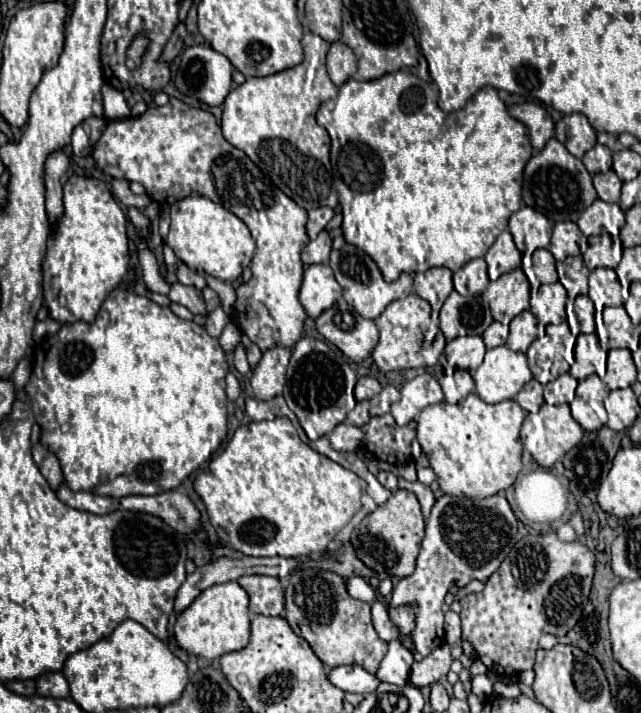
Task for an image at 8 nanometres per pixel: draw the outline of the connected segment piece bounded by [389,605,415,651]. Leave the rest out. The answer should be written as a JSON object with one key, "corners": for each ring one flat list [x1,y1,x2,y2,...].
{"corners":[[403,605,403,607,391,607,389,609,389,617,393,619,393,623,401,629,401,643,413,651,413,639,411,639,411,631,415,625,415,605]]}

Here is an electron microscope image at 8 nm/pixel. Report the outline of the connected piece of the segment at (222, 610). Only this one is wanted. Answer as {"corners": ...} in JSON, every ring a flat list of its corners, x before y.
{"corners":[[227,581,205,589,185,611,179,613,173,627,179,647,195,657,217,659,225,653,239,651,249,643,249,597,237,581]]}

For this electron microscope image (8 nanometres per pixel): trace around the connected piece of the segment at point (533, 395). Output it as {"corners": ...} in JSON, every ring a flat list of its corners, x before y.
{"corners":[[531,379,519,393,517,393,517,399,515,399,521,409,525,409,527,413,537,413,539,407,543,405,543,387,539,381]]}

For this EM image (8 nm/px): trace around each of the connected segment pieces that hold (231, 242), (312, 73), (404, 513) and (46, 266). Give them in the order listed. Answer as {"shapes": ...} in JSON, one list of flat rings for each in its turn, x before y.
{"shapes":[[[199,195,185,197,171,205,171,227,167,235,167,245,187,267,203,271,227,283,233,283,241,277,243,263,249,263,255,253,255,241,247,225,231,211]],[[305,33,301,45,304,51,301,64,269,77,249,77,227,95,221,131,223,137,237,149,243,149,287,197,309,211,329,205,329,195,333,191,329,163,331,143,327,131,317,125,315,113,323,101,337,97,337,87,331,83,325,69,329,43,315,33]],[[395,491,383,505,371,511,351,533,355,555,375,573,391,577,407,577,415,571,415,559,421,549,425,521,417,497,411,491]],[[69,177,69,181,63,185,63,193,65,213,59,219,55,233,47,241,47,255,43,259,45,303,49,307,49,315,57,321,91,323,105,297,127,275,127,219,107,185,99,179]]]}

